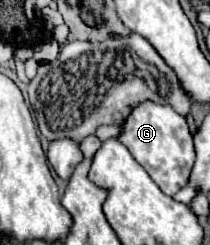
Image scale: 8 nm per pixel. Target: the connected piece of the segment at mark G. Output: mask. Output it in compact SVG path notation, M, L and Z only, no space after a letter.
M152 100L132 106L132 112L122 122L122 132L116 136L134 154L134 160L148 172L166 196L174 196L188 184L190 170L194 166L194 142L188 130L188 122L170 104L158 104Z

